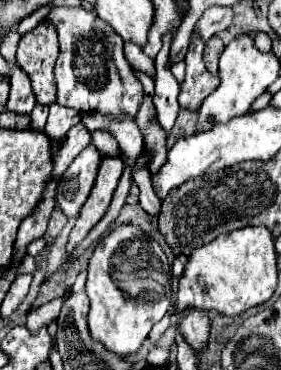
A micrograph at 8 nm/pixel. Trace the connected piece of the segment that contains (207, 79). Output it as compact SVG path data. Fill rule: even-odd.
M193 35L187 57L185 57L187 73L185 73L185 81L181 83L181 93L179 93L179 105L183 109L197 111L203 99L217 89L217 75L211 75L203 63L203 47L205 43L197 35Z

